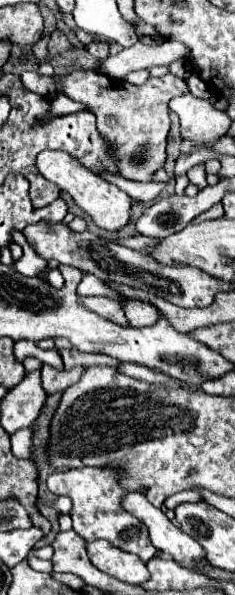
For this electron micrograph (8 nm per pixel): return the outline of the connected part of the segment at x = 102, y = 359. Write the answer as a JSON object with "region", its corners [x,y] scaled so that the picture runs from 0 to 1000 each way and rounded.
{"region":[[[260,587],[251,590],[277,610],[277,620],[319,620],[319,617],[396,617],[396,613],[455,613],[455,617],[506,617],[506,603],[472,603],[464,597],[430,597],[430,593],[353,593],[353,590],[319,590],[311,587]]]}

